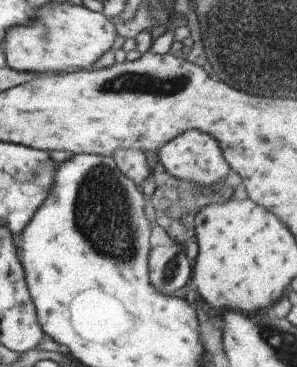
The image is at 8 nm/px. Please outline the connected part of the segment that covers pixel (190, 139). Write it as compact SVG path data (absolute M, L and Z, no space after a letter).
M186 130L186 132L175 136L160 148L158 155L159 163L164 166L170 176L186 182L212 186L229 177L228 170L230 170L230 166L224 160L218 142L212 136L208 136L204 132L198 132L198 130Z

